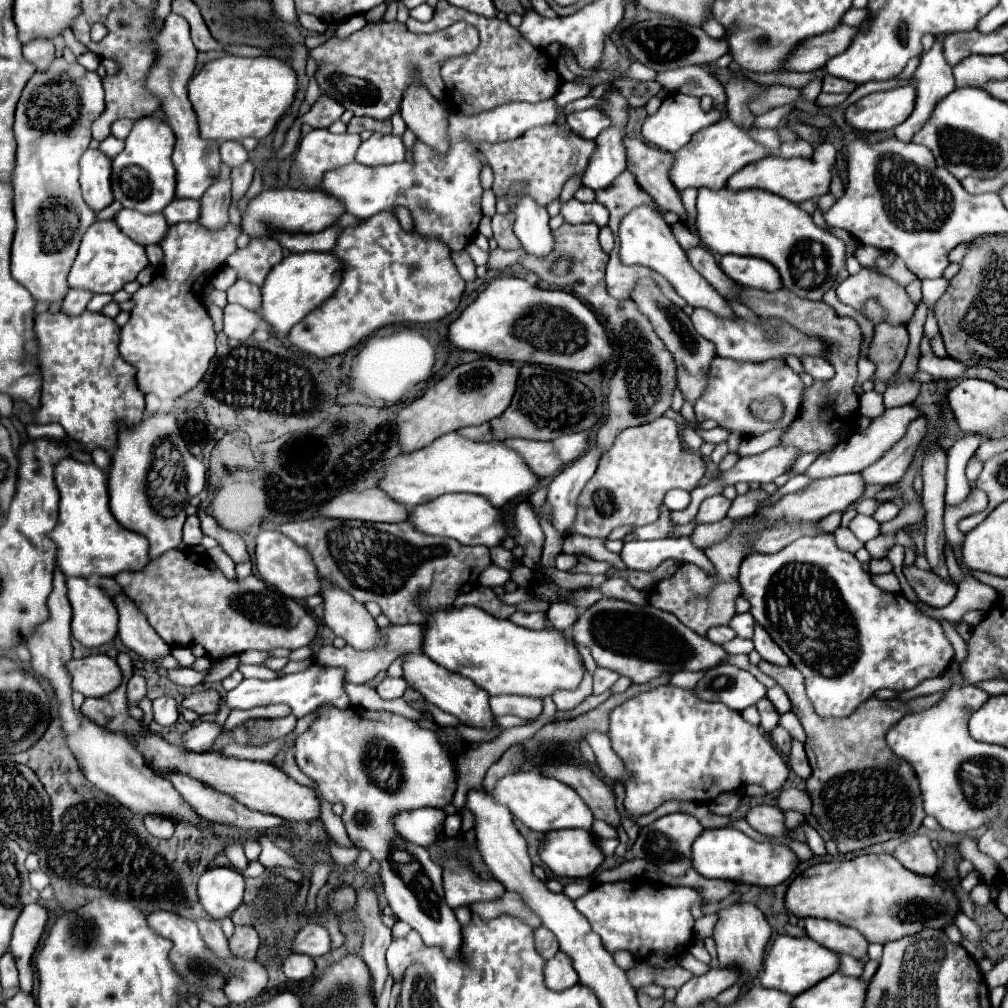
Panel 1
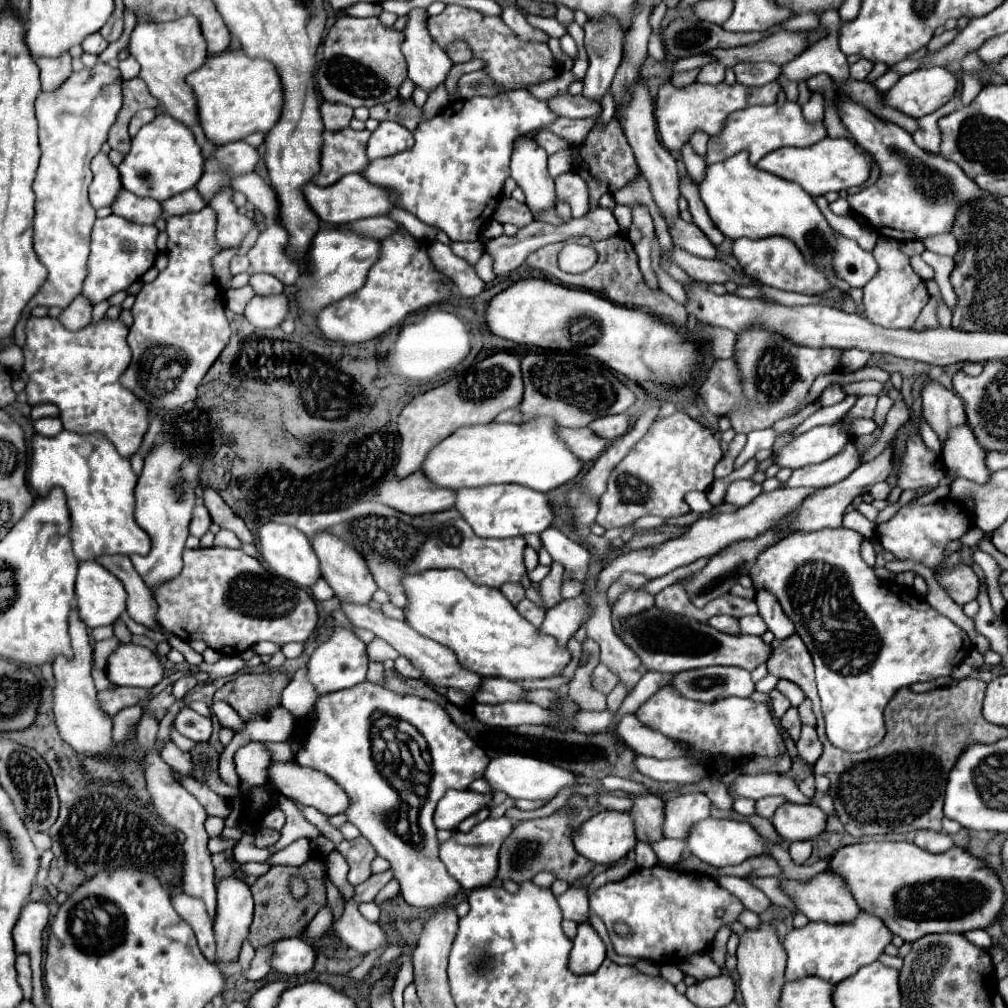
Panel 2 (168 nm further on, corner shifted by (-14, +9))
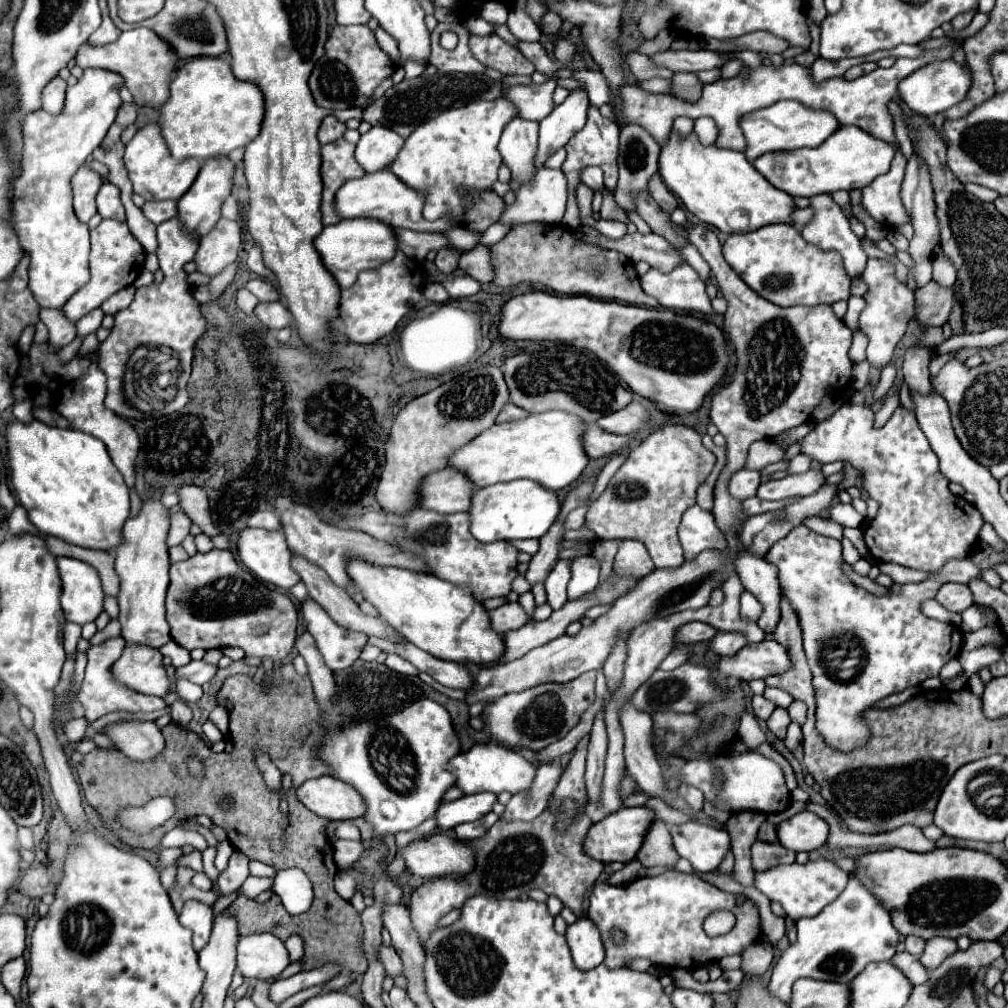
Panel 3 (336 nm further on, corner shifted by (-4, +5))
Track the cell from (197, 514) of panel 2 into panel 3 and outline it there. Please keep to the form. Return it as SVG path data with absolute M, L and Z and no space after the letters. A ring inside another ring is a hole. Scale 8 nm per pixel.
M173 511L171 513L171 527L169 527L169 537L167 537L167 545L181 545L181 541L189 535L189 527L191 521L189 517L183 515L183 511Z

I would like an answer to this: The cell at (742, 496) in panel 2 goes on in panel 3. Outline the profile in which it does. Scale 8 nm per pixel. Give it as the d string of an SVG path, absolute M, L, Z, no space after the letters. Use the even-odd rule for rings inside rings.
M741 469L731 477L729 491L733 497L745 501L747 497L753 497L757 493L757 487L761 485L761 473L753 469Z

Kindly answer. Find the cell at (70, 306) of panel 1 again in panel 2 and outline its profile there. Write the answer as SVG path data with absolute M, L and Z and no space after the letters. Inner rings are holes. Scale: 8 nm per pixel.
M79 295L69 307L63 309L63 313L59 315L59 321L67 329L77 331L77 329L83 329L85 325L91 323L91 313L93 313L93 305L89 303L89 299Z

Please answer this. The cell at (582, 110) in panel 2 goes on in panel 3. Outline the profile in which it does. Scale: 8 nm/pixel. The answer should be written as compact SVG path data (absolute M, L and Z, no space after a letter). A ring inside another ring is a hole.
M551 81L541 85L503 85L501 97L513 103L523 119L541 121L553 111L553 89L555 85L551 85Z

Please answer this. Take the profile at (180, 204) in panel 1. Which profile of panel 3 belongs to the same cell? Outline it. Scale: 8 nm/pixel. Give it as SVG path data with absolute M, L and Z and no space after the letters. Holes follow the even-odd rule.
M147 201L141 211L149 221L159 225L177 215L177 201Z

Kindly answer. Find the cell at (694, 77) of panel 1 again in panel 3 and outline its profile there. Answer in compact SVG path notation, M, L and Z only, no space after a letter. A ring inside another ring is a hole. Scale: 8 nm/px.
M731 59L729 63L725 63L725 67L721 67L721 77L723 79L729 79L729 77L735 77L735 75L739 75L741 73L741 69L743 69L745 65L743 65L743 61L739 61L739 59Z

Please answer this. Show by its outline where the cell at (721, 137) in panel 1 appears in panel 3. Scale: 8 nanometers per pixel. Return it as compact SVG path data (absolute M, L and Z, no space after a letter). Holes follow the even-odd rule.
M777 101L765 109L753 111L741 119L741 129L747 139L747 159L753 161L769 151L789 151L801 147L817 147L839 129L837 119L825 109L811 109L799 101Z

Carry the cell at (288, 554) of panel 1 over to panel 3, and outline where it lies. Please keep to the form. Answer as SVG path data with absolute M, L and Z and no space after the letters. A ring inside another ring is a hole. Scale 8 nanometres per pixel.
M243 529L237 541L239 559L259 579L289 589L299 583L299 575L291 569L291 551L281 531Z

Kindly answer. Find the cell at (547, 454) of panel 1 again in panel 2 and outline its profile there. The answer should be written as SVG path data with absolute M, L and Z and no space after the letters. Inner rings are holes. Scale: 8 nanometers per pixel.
M557 429L557 435L567 443L567 447L575 453L577 459L583 463L593 461L599 457L599 453L609 445L609 441L599 439L597 435L591 433L591 429Z

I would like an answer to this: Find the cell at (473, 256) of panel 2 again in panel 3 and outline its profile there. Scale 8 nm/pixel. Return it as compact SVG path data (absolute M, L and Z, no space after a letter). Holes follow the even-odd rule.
M439 251L435 257L435 267L441 273L453 273L457 269L459 255L455 251Z

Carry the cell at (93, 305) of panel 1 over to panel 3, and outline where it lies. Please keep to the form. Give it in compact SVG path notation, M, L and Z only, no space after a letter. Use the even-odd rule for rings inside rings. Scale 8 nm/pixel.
M76 337L71 343L63 347L58 354L60 361L65 363L71 360L77 354L83 340L84 337Z

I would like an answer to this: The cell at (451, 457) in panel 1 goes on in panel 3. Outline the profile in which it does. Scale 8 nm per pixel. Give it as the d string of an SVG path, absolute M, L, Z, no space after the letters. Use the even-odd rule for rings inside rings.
M567 411L533 413L521 421L495 423L477 439L457 449L451 455L449 465L467 473L477 487L513 479L533 479L545 489L559 491L577 481L589 463L589 457L581 447L581 433L585 427L587 425L581 423L577 415L569 415Z

